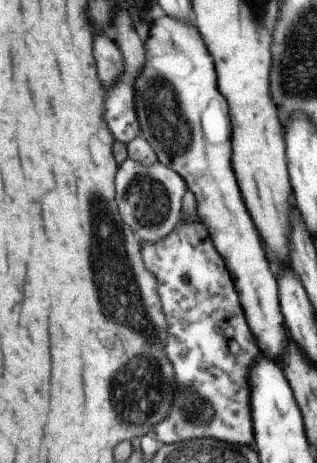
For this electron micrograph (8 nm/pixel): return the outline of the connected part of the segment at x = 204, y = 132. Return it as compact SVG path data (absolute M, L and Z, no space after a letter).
M171 16L153 20L147 38L145 70L135 84L135 110L141 120L143 136L156 150L158 161L177 171L195 195L197 214L207 226L231 278L235 278L235 288L239 290L241 306L257 338L257 346L267 358L279 360L285 346L289 346L289 336L279 308L277 280L269 268L259 234L245 210L235 176L231 174L229 108L217 90L213 58L197 28L189 22L173 20Z

